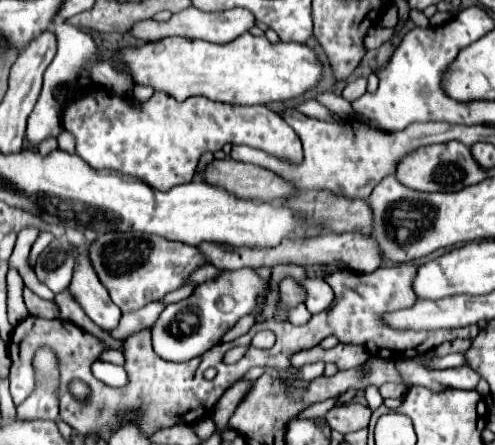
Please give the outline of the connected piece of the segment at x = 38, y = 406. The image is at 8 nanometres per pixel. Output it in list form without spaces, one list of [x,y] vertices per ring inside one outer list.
[[[38,348],[34,354],[36,390],[20,404],[18,418],[58,418],[58,382],[60,382],[60,360],[52,348]]]

